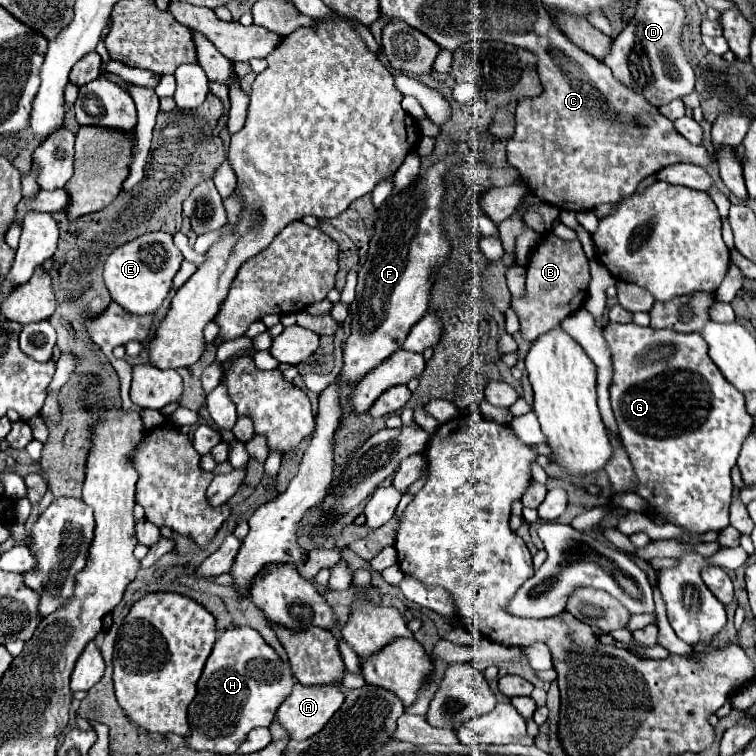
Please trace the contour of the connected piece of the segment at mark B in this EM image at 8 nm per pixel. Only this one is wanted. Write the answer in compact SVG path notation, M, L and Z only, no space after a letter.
M548 233L540 239L538 247L530 255L526 271L526 295L512 297L510 307L520 319L520 335L526 341L534 341L540 333L560 325L564 317L568 317L570 313L580 309L580 305L584 305L590 283L590 271L588 257L584 255L580 241L562 241L554 233Z

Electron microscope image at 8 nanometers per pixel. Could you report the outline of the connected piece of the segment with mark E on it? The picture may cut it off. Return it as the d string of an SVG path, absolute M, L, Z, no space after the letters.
M154 231L118 247L104 265L104 281L112 299L132 315L154 313L162 307L172 289L172 279L180 269L182 253L172 243L172 235Z

